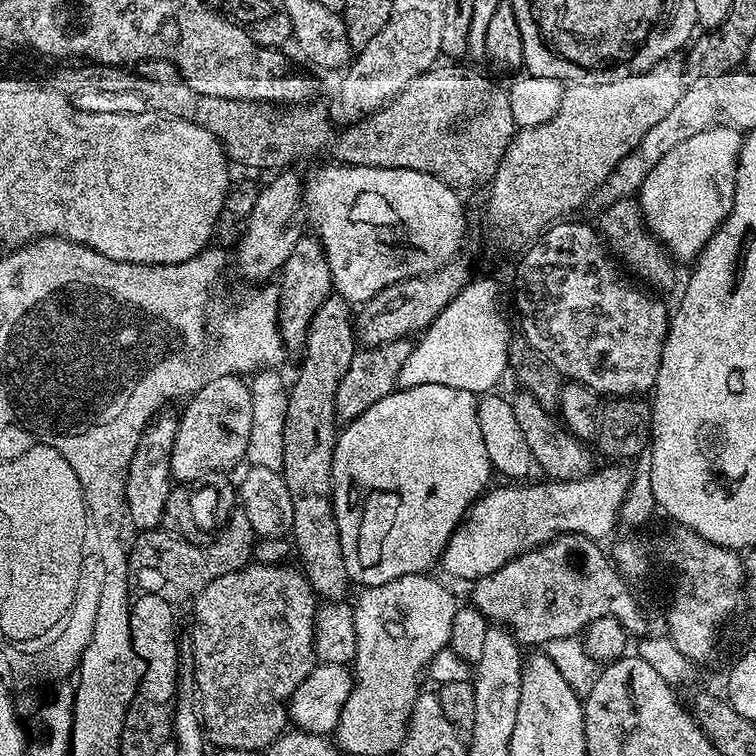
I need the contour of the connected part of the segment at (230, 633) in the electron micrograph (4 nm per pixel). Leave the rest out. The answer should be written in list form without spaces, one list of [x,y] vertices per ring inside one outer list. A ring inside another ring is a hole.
[[[249,562],[236,572],[227,572],[214,582],[210,582],[196,595],[192,608],[192,657],[190,663],[194,670],[195,691],[198,693],[198,712],[202,717],[202,727],[209,745],[216,744],[217,749],[233,748],[234,750],[250,750],[253,754],[272,747],[273,742],[283,736],[290,724],[289,704],[298,686],[311,674],[318,663],[316,655],[316,609],[318,597],[312,591],[310,582],[299,567],[287,568],[287,563],[260,564]]]

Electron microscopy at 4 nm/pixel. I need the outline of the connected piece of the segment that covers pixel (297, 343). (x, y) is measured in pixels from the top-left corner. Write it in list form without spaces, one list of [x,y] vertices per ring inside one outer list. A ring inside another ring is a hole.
[[[301,235],[294,242],[294,250],[290,250],[290,258],[286,258],[284,267],[278,273],[278,291],[280,293],[280,333],[284,339],[285,349],[303,349],[308,338],[312,319],[326,302],[328,296],[333,295],[330,262],[326,262],[324,248],[315,235]]]

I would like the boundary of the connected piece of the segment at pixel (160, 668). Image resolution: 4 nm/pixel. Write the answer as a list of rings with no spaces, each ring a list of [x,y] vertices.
[[[141,593],[129,607],[132,649],[142,665],[139,695],[154,704],[169,704],[178,692],[182,657],[178,652],[178,634],[174,618],[175,607],[160,595]]]

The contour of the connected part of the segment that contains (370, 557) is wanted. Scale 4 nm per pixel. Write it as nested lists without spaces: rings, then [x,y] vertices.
[[[422,385],[413,388],[401,388],[391,392],[386,398],[374,402],[366,414],[347,421],[339,429],[336,437],[336,449],[332,459],[332,505],[336,511],[338,534],[342,538],[342,558],[346,558],[346,570],[349,581],[360,583],[364,588],[382,586],[386,582],[394,582],[394,578],[403,576],[419,576],[427,573],[428,568],[437,567],[443,557],[446,542],[453,530],[460,525],[469,508],[480,499],[489,487],[488,479],[494,476],[492,463],[486,454],[486,446],[482,442],[482,429],[478,427],[478,396],[466,390],[458,390],[446,385]]]

